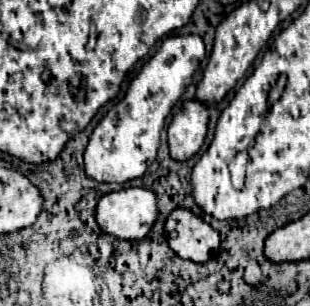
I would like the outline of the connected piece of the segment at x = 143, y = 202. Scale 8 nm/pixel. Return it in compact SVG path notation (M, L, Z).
M129 187L129 189L105 193L99 197L95 207L95 221L101 227L101 231L117 239L127 239L127 241L143 239L151 231L155 219L157 219L157 197L153 191L143 187Z

